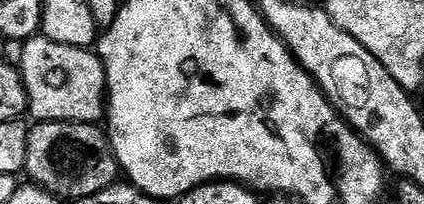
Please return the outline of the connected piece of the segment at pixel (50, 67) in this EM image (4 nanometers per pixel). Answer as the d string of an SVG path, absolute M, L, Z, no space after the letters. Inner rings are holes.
M36 35L22 42L23 65L21 74L28 93L30 116L40 121L85 121L99 123L105 117L107 76L103 62L90 48L58 45L48 37Z

